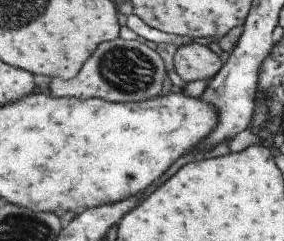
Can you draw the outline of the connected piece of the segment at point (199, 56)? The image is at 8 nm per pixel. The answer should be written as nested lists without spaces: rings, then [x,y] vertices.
[[[190,43],[176,47],[172,58],[175,73],[181,81],[210,80],[222,66],[217,54],[206,45]]]

